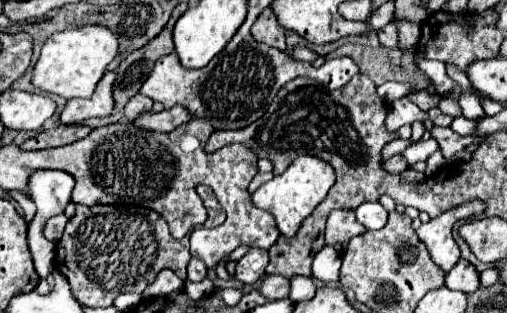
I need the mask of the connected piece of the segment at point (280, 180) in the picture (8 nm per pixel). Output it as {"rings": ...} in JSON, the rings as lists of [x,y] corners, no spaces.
{"rings":[[[298,156],[284,174],[274,176],[270,182],[262,184],[252,194],[252,204],[262,210],[272,212],[280,234],[292,238],[292,236],[296,236],[304,218],[308,218],[314,212],[314,208],[326,198],[326,194],[334,186],[334,182],[336,182],[336,176],[334,176],[334,170],[330,168],[330,164],[326,164],[324,160],[318,160],[314,156]]]}

